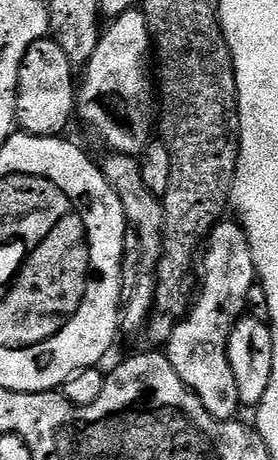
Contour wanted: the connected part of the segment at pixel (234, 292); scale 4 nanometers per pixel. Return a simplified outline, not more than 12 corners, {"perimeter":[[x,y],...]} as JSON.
{"perimeter":[[224,219],[165,352],[218,421],[240,412],[227,358],[256,288],[247,232]]}

